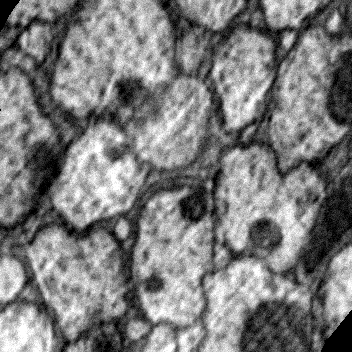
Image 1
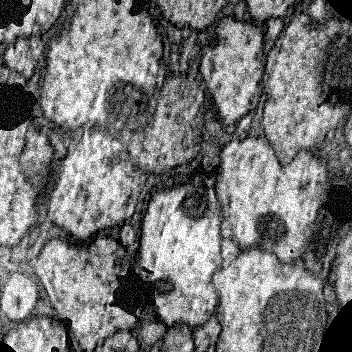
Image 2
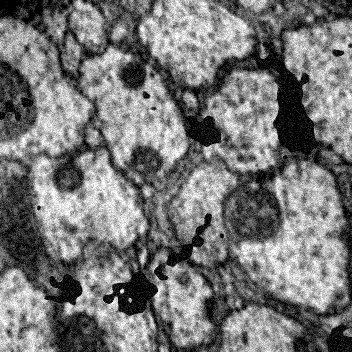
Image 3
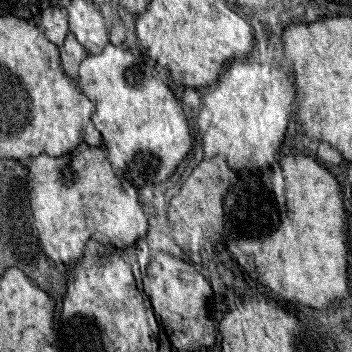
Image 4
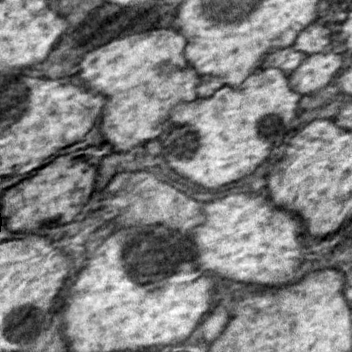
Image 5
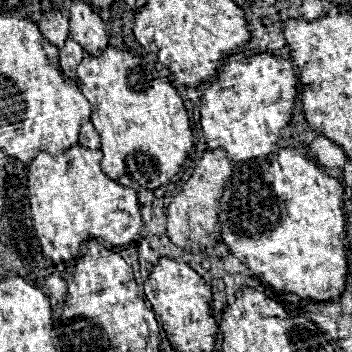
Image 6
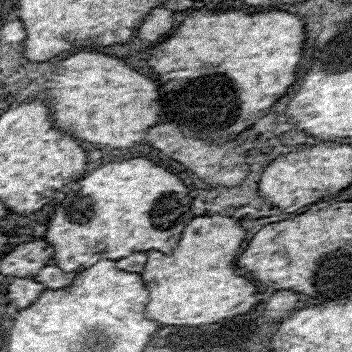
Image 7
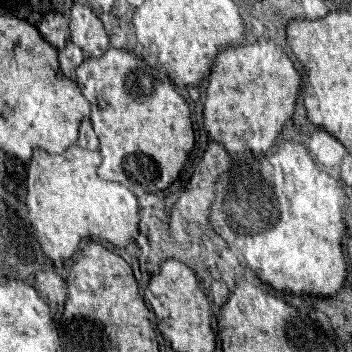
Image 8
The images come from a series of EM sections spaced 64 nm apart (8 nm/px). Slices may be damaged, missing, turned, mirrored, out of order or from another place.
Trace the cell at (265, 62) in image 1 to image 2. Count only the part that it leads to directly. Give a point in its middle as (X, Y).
(232, 64)

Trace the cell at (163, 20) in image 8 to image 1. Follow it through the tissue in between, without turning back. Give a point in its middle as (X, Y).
(80, 277)

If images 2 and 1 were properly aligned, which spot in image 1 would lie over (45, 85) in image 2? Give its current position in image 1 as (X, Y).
(55, 72)

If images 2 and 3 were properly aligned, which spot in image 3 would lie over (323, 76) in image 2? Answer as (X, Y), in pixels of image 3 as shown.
(98, 336)

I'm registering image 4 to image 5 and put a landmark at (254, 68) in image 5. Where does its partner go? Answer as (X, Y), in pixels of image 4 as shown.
(77, 87)

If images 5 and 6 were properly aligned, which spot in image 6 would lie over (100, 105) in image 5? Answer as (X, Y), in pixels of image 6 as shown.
(98, 244)

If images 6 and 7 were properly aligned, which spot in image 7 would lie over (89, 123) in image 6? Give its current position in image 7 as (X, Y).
(120, 261)

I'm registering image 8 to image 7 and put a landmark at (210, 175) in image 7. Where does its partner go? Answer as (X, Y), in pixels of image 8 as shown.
(178, 210)

